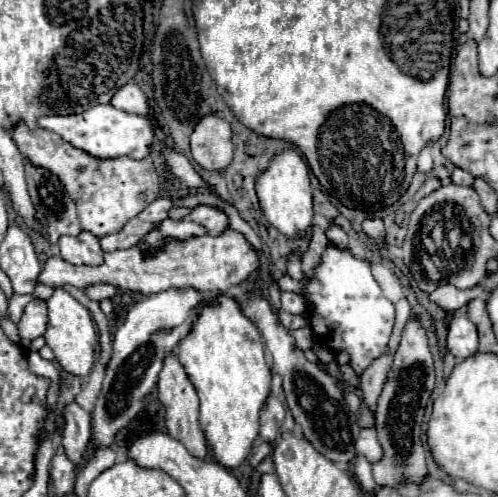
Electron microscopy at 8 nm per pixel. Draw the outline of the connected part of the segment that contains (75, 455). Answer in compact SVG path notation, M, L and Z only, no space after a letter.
M76 401L68 403L62 411L64 423L62 423L62 445L66 449L66 455L72 463L82 463L82 455L86 447L90 445L90 413L84 411Z

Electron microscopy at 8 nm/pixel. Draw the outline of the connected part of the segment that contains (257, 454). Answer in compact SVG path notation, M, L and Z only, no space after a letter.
M262 441L260 445L256 445L256 449L254 449L254 455L252 455L252 461L250 461L250 465L252 467L256 467L266 455L270 455L270 451L272 451L272 445L268 443L268 441Z

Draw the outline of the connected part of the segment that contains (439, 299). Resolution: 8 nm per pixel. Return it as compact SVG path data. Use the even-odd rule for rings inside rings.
M446 283L446 285L440 285L436 287L436 291L430 293L430 299L444 311L458 311L460 307L464 307L468 301L480 297L482 289L468 289L468 291L462 291L462 289L456 289L454 285Z

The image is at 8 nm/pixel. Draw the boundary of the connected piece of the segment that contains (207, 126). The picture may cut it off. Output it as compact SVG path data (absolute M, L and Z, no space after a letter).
M210 113L198 119L192 129L190 145L194 161L204 169L224 169L234 155L232 129L220 115Z

